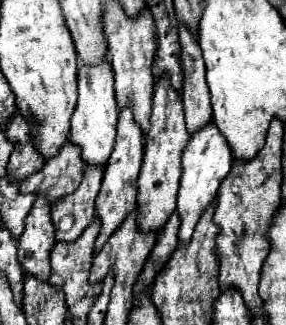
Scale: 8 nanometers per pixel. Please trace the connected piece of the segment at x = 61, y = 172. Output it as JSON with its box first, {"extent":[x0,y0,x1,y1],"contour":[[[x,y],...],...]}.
{"extent":[19,141,85,205],"contour":[[[67,141],[55,159],[49,159],[39,173],[33,173],[21,183],[19,191],[43,195],[53,205],[79,187],[83,173],[85,163],[79,157],[79,149]]]}

